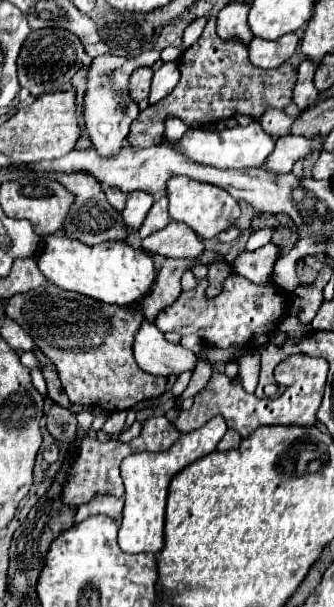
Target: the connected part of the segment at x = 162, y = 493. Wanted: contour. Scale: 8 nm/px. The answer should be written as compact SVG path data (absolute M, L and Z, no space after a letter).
M213 417L201 429L181 435L181 439L163 453L133 453L121 463L121 477L125 483L125 509L119 527L119 547L125 553L159 553L163 549L163 527L165 527L165 501L171 479L193 461L213 453L217 443L225 435L227 427L221 417Z

